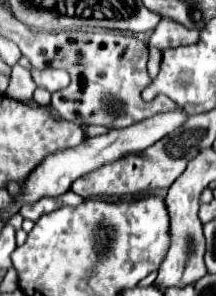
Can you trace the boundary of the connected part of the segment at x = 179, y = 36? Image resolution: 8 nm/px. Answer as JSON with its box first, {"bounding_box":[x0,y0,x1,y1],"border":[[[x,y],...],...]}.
{"bounding_box":[150,17,200,49],"border":[[[162,17],[162,21],[158,23],[158,27],[154,29],[150,43],[152,47],[158,49],[166,49],[166,47],[180,47],[180,45],[192,45],[200,39],[200,31],[198,29],[188,29],[168,17]]]}

